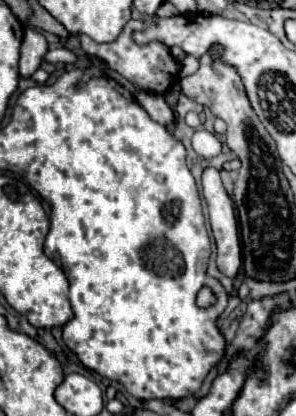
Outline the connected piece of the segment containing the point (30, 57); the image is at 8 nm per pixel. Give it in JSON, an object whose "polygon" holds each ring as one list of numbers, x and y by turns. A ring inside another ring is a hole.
{"polygon":[[33,28,25,30,23,46,21,46,21,60,19,60,19,74,21,78,31,78,31,74,39,68,43,62,43,56,47,54,47,40,43,34,39,34]]}

